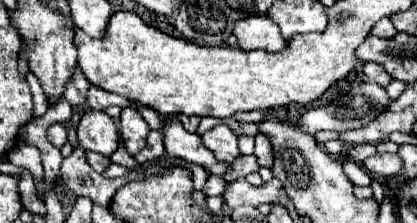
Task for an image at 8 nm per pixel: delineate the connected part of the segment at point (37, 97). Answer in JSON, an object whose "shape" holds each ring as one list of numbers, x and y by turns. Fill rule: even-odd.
{"shape":[[28,71,26,74,26,81,28,82,30,86,30,91,32,94,32,99,33,99,33,116,35,118,43,116,49,105,46,102,46,96,42,90,42,87,40,86,40,82,32,74,32,72]]}

